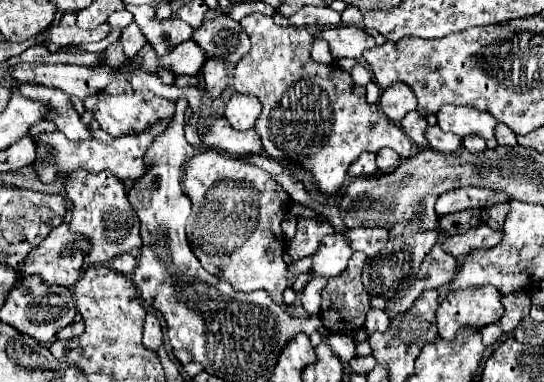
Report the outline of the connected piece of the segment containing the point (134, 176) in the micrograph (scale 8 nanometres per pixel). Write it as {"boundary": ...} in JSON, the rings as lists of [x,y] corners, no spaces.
{"boundary":[[[164,118],[158,120],[152,128],[148,128],[146,132],[138,132],[138,134],[130,134],[130,136],[118,136],[112,142],[102,142],[96,138],[90,140],[68,140],[62,132],[50,132],[50,134],[42,134],[38,144],[38,160],[36,160],[36,170],[40,174],[40,178],[44,182],[54,182],[56,176],[62,176],[66,170],[108,170],[112,172],[118,180],[122,182],[138,182],[146,172],[148,172],[148,164],[144,162],[146,150],[148,146],[154,142],[156,136],[160,136],[168,126],[170,126],[172,118]]]}

